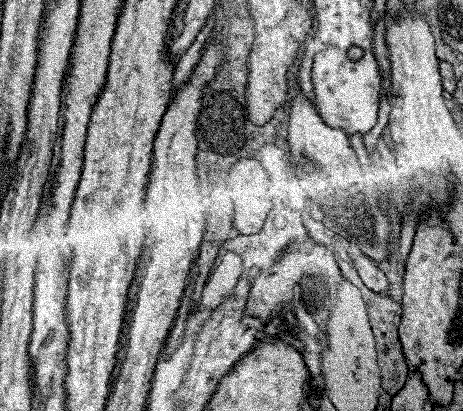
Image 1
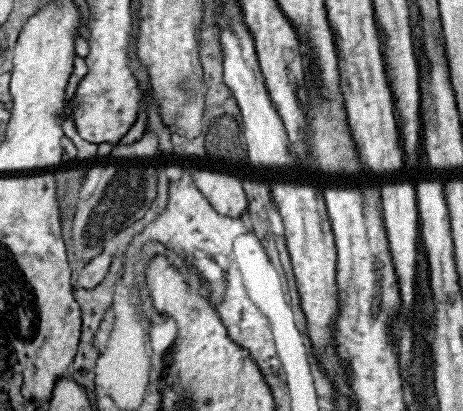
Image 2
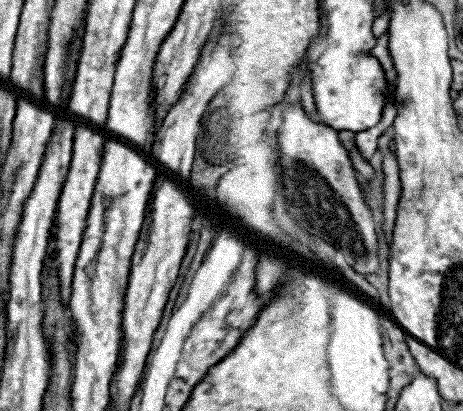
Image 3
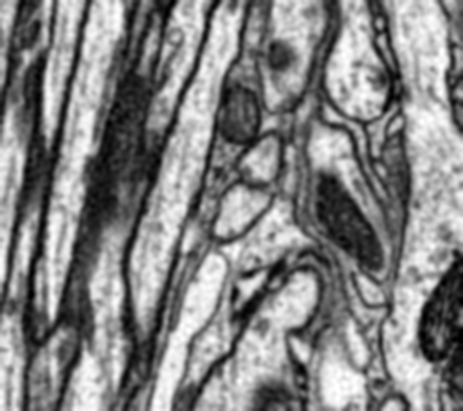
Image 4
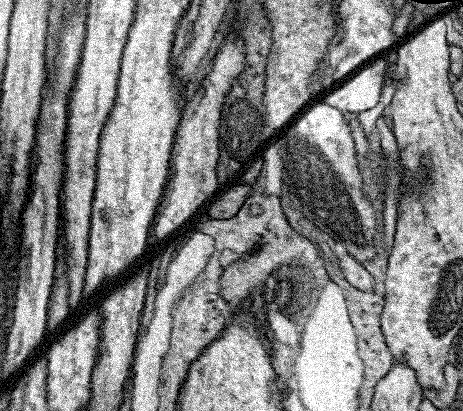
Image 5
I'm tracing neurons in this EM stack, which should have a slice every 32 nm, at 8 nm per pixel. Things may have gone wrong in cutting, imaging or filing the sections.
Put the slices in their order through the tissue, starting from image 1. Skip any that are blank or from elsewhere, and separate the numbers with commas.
1, 5, 3, 2, 4

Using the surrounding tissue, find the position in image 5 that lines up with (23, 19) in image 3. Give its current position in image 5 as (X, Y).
(18, 4)

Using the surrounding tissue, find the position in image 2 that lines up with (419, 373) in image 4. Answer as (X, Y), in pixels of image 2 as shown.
(43, 358)

